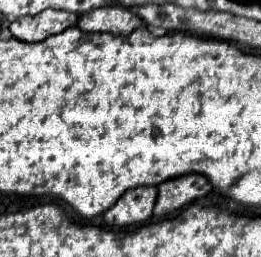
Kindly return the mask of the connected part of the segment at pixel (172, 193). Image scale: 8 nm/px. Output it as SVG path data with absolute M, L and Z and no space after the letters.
M183 175L177 179L169 179L165 183L161 183L159 187L159 195L157 195L157 203L153 213L157 217L171 213L175 209L181 209L183 205L205 197L213 185L209 183L209 179L205 179L205 175Z

